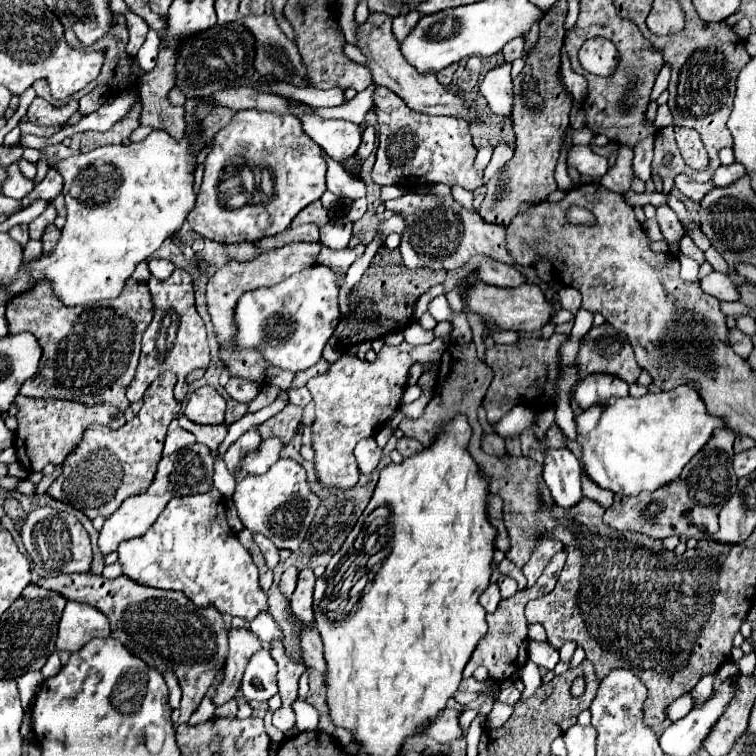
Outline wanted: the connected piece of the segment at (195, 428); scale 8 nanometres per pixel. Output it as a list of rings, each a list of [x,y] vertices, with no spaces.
[[[185,414],[179,416],[179,426],[193,432],[197,436],[197,442],[205,444],[211,448],[211,452],[217,452],[217,448],[221,446],[221,442],[227,436],[227,428],[223,424],[219,426],[203,426],[203,424],[193,424]]]

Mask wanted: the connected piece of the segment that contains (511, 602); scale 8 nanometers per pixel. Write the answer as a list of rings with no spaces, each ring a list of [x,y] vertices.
[[[565,550],[559,552],[559,554],[555,554],[551,558],[551,562],[545,566],[545,570],[539,576],[539,580],[531,588],[519,590],[515,596],[502,599],[499,602],[499,606],[497,606],[497,610],[493,614],[487,614],[489,632],[479,640],[477,648],[473,650],[469,662],[467,662],[465,670],[463,670],[463,678],[473,676],[475,668],[485,666],[489,670],[489,678],[493,682],[505,682],[505,680],[509,680],[513,674],[517,674],[525,666],[525,662],[529,660],[527,658],[527,640],[529,640],[527,638],[527,628],[529,628],[529,624],[527,624],[527,618],[525,618],[525,606],[527,606],[529,600],[541,598],[541,596],[545,596],[547,592],[551,592],[555,588],[555,582],[557,582],[559,574],[563,570],[563,564],[565,564],[565,556],[567,556]]]

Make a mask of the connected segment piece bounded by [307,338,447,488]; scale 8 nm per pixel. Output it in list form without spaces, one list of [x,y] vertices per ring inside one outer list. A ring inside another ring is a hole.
[[[435,338],[431,344],[411,346],[407,342],[399,346],[383,346],[375,362],[359,360],[353,354],[341,354],[331,368],[309,380],[307,388],[315,402],[317,420],[313,424],[313,450],[315,468],[323,484],[337,488],[351,488],[359,478],[359,468],[353,456],[353,448],[361,438],[373,436],[399,408],[399,398],[405,390],[407,374],[413,362],[439,360],[447,342]]]

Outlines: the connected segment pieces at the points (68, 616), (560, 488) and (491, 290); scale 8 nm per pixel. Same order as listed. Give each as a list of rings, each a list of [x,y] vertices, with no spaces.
[[[67,602],[59,622],[57,650],[77,652],[97,636],[109,636],[109,620],[89,604]]]
[[[547,448],[543,468],[545,484],[559,506],[569,508],[581,500],[581,466],[569,450]]]
[[[479,282],[475,288],[467,292],[467,308],[481,314],[483,320],[491,318],[503,330],[515,330],[515,332],[541,330],[547,322],[551,322],[551,316],[557,312],[555,304],[545,298],[543,290],[537,284],[525,284],[509,290],[509,288],[497,288]]]

